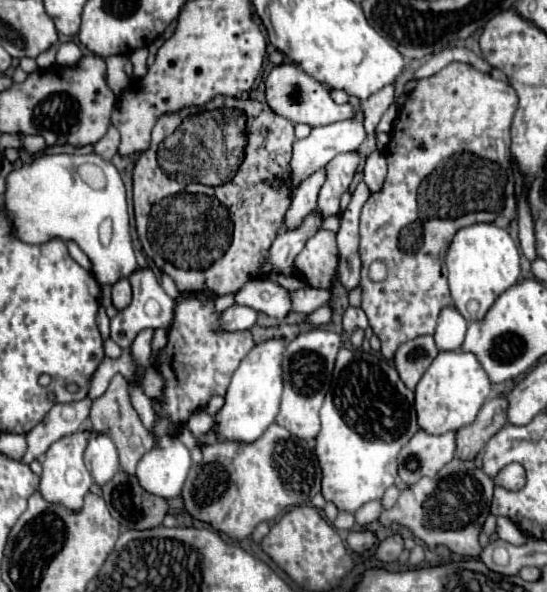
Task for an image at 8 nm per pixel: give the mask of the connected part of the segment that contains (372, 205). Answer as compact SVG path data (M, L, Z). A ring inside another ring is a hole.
M450 62L448 66L444 66L434 76L418 80L416 88L408 94L406 102L400 106L394 130L390 134L390 144L384 150L386 160L388 160L388 176L386 176L384 188L380 190L380 194L370 194L370 198L366 200L366 204L362 208L362 216L360 216L362 308L368 314L368 320L370 320L370 326L374 328L374 334L382 340L384 358L388 358L388 360L394 358L394 352L398 350L398 346L412 340L412 338L418 338L418 336L424 336L424 334L434 334L440 310L444 306L448 306L448 302L452 302L450 292L448 292L448 284L446 284L446 276L444 276L444 260L442 260L442 254L446 254L446 250L452 242L452 234L456 234L456 230L460 230L464 226L470 226L470 224L476 224L476 222L496 222L496 226L506 228L514 220L514 216L516 216L516 196L514 196L514 174L512 174L512 156L510 156L510 122L512 122L512 116L514 116L516 108L518 108L518 94L508 82L498 82L498 80L490 78L490 74L478 72L464 62ZM374 260L382 260L388 266L388 276L386 276L384 282L372 282L368 278L368 266Z

